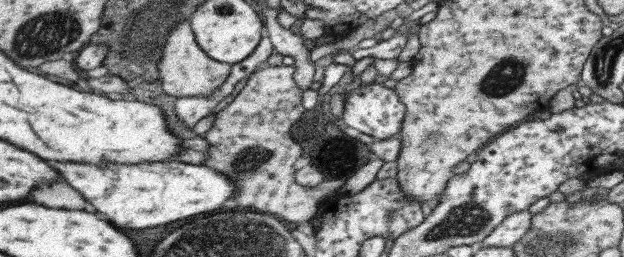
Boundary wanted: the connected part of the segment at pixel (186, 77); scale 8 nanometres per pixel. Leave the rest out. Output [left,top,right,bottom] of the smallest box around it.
[157,20,230,98]

